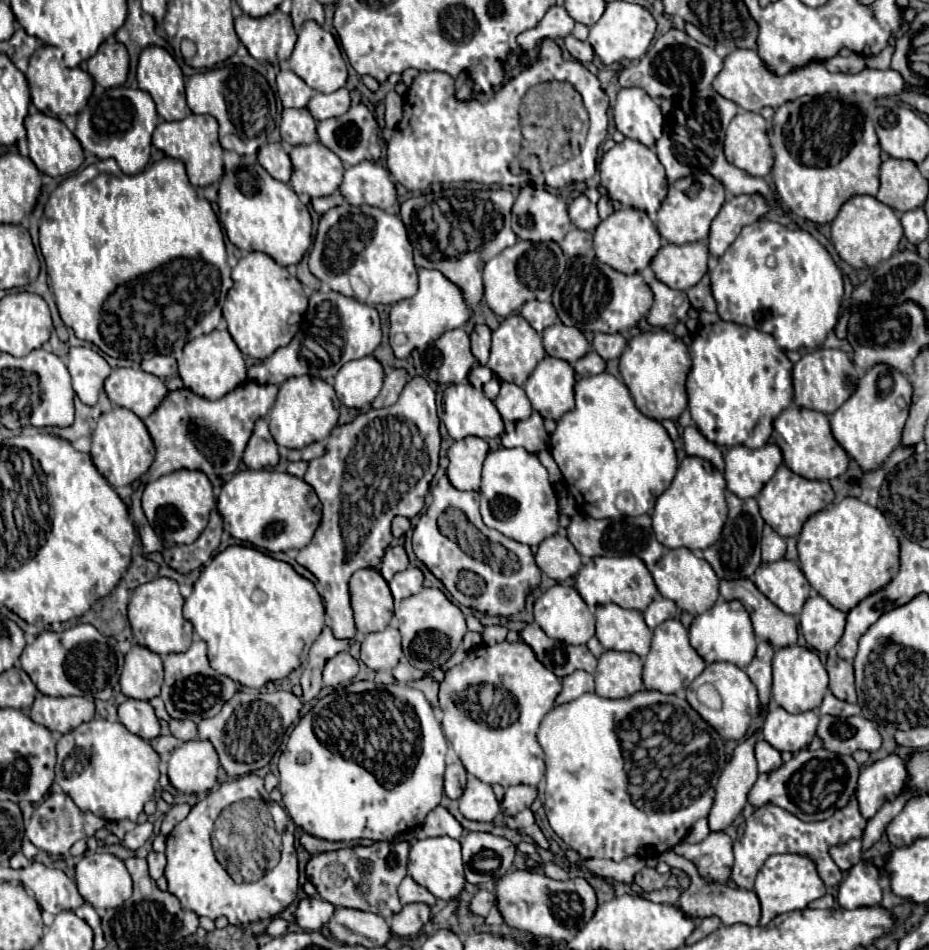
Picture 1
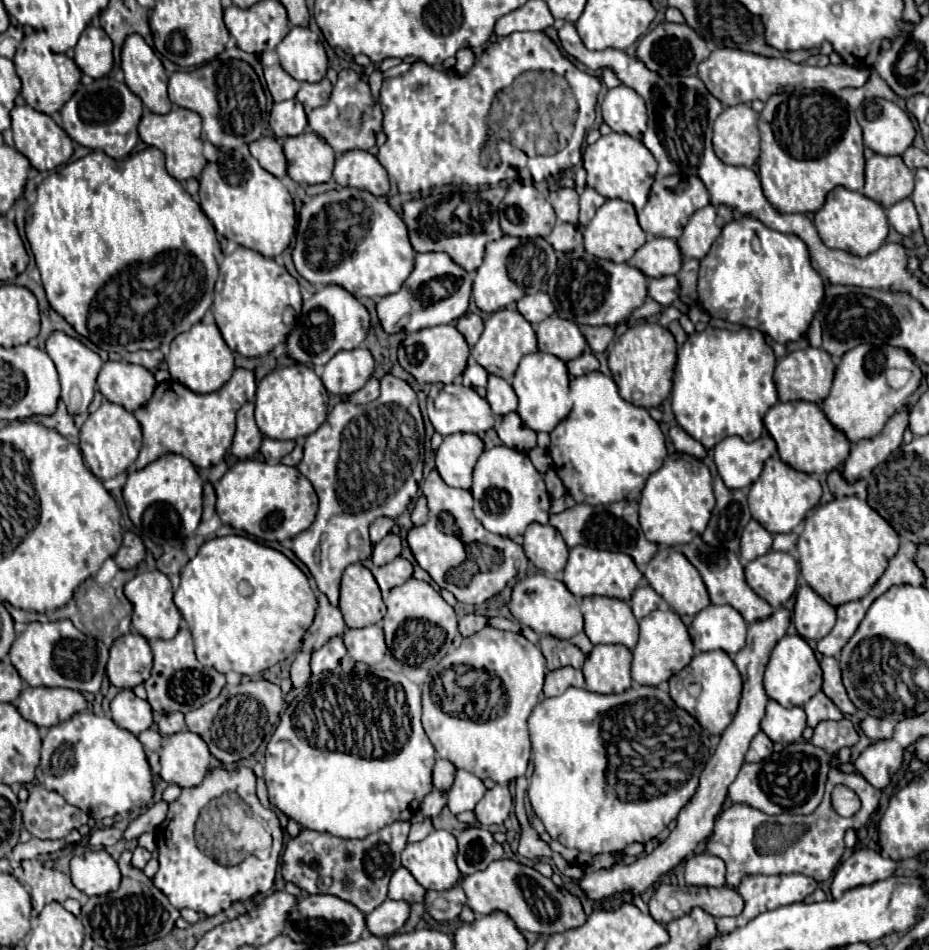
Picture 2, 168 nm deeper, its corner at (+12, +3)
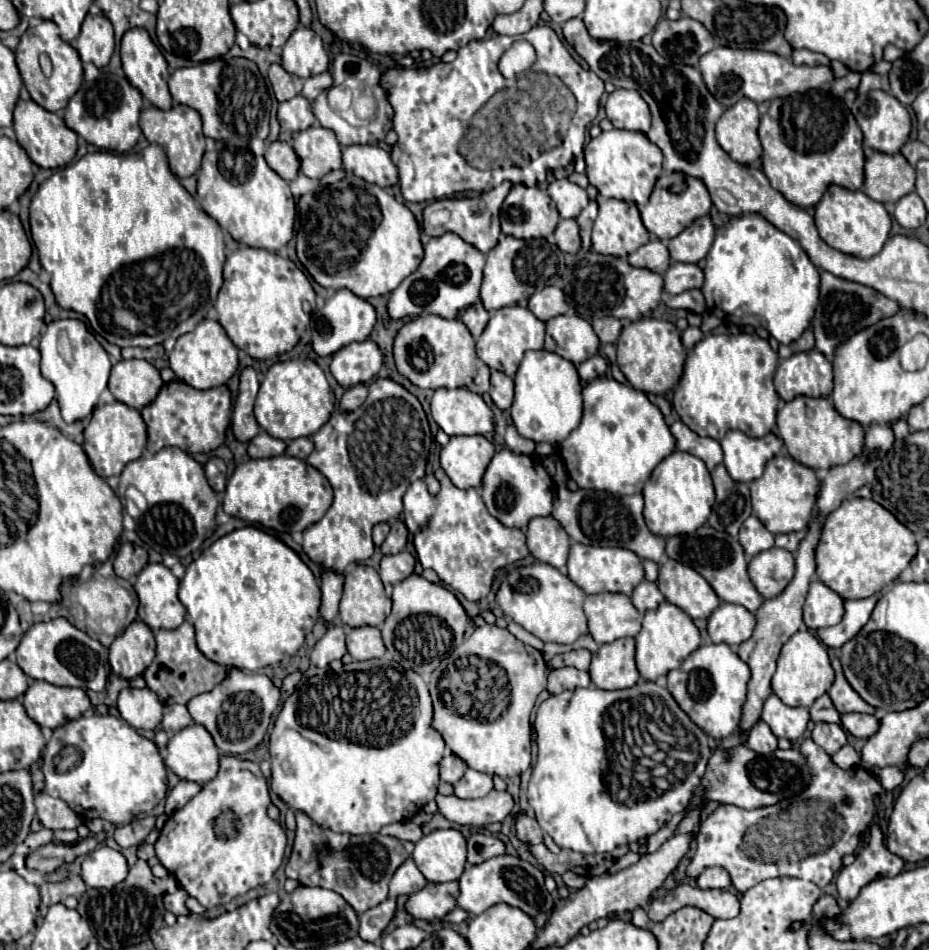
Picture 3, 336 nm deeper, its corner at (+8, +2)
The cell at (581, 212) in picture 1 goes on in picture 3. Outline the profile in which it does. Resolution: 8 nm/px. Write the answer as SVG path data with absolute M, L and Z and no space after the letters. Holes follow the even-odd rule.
M566 178L554 180L548 186L548 195L558 206L558 212L562 218L576 218L580 214L580 210L588 204L586 190L568 182Z

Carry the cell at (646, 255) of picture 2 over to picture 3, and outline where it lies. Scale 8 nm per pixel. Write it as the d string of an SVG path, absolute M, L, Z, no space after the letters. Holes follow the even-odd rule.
M652 240L652 242L640 246L636 252L632 252L628 256L628 262L634 268L648 268L652 272L664 274L670 264L670 254L668 254L668 248L664 242Z

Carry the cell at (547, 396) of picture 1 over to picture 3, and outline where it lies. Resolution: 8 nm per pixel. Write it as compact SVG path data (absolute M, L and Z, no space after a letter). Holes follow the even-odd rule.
M528 350L514 376L514 402L510 416L520 436L534 442L560 444L582 418L582 384L576 366L552 352Z

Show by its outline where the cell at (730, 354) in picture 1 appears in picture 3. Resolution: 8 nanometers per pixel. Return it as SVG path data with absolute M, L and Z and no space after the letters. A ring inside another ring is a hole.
M706 334L694 350L688 354L688 374L684 364L684 374L674 390L674 408L680 414L682 422L700 436L710 436L714 440L722 440L728 430L740 430L746 436L760 438L766 436L776 424L778 410L778 394L774 390L772 378L778 366L778 354L770 348L768 340L758 334Z

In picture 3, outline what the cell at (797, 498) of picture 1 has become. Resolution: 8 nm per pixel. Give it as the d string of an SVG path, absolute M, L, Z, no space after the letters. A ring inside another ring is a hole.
M774 456L768 464L760 480L750 482L752 492L752 508L754 516L772 532L786 534L796 530L806 530L808 520L812 518L812 510L818 496L818 476L812 468L796 462L792 456Z

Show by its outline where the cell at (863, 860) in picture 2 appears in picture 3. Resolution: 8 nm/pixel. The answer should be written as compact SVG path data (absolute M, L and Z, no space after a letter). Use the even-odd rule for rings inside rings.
M878 824L870 828L870 842L862 852L856 854L856 860L850 866L844 866L836 878L840 898L852 902L860 890L872 880L884 876L896 876L904 870L904 860L892 854L886 844Z

